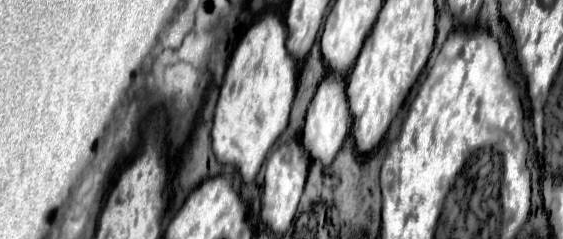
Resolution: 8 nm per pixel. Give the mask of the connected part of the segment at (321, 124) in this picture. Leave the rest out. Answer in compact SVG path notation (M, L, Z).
M327 73L325 79L319 83L317 93L309 105L307 111L307 121L303 127L303 145L305 151L309 153L309 159L317 159L321 161L325 167L329 167L333 163L333 159L337 157L337 153L343 147L343 141L349 133L351 127L351 113L349 113L349 103L347 103L347 93L345 93L345 79Z

